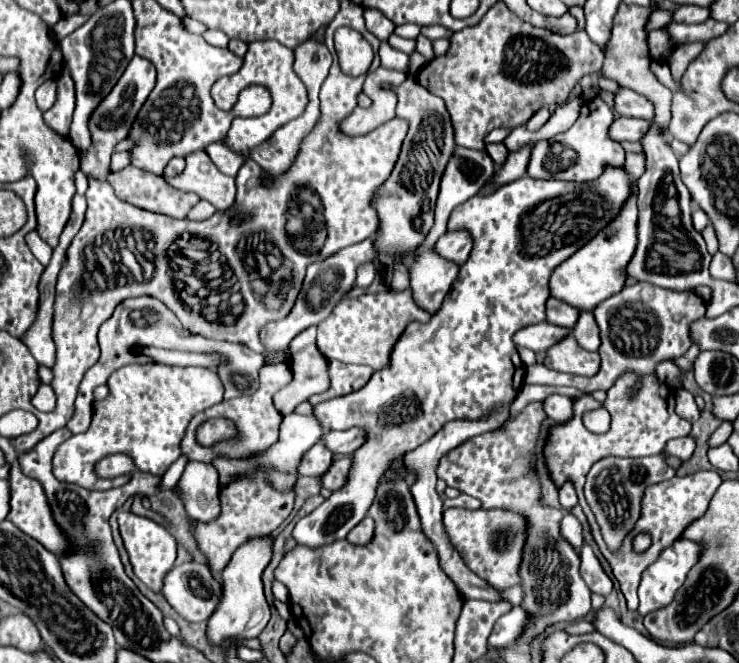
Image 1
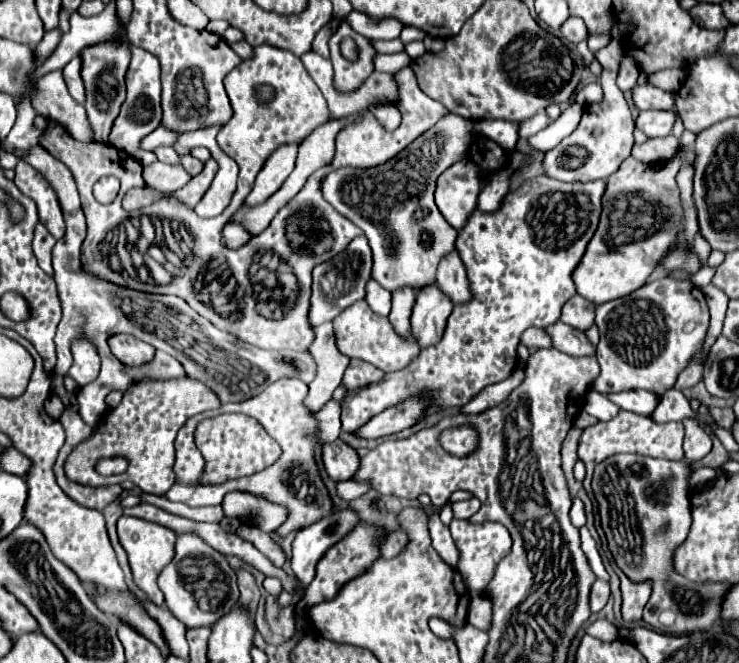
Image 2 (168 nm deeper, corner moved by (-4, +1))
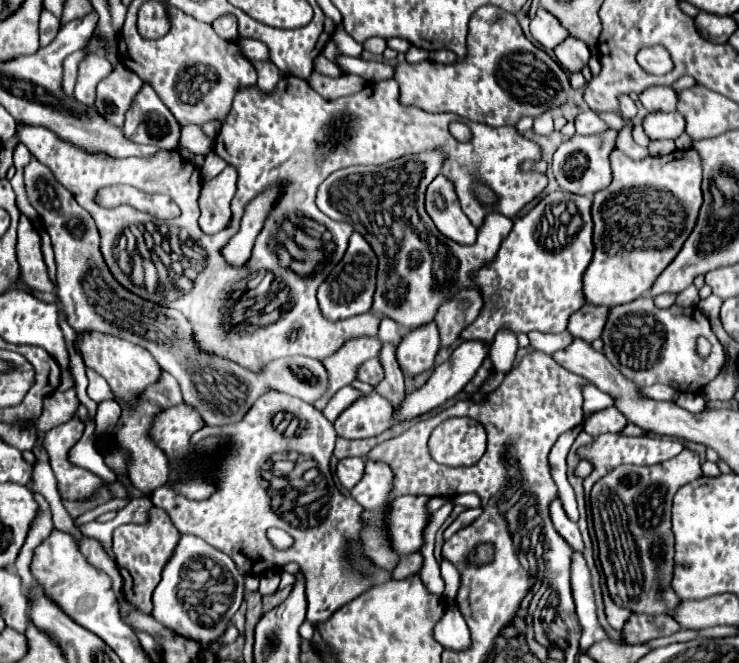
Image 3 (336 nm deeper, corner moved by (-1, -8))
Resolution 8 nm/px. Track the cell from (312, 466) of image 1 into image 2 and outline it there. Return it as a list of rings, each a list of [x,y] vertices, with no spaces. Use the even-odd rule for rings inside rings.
[[[337,439],[333,443],[325,443],[321,451],[321,461],[327,471],[327,475],[333,481],[347,481],[355,475],[359,467],[359,457],[353,447],[349,447],[345,441]]]

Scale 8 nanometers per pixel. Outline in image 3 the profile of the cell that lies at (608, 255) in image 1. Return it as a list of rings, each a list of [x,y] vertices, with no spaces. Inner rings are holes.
[[[694,148],[674,150],[666,156],[632,160],[620,150],[612,150],[612,184],[594,194],[594,260],[584,274],[584,296],[596,306],[620,306],[646,294],[660,272],[676,258],[682,244],[696,226],[702,206],[702,160]]]

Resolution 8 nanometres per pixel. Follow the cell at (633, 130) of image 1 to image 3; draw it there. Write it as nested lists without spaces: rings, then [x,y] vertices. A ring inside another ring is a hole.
[[[680,112],[672,114],[648,114],[644,118],[644,132],[648,134],[650,140],[662,140],[662,138],[672,138],[676,140],[684,132],[684,116]]]

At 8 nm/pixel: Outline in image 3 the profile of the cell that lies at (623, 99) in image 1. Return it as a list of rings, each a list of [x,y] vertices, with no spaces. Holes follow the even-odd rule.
[[[670,86],[648,88],[640,94],[640,102],[648,112],[674,112],[678,104],[678,94]]]

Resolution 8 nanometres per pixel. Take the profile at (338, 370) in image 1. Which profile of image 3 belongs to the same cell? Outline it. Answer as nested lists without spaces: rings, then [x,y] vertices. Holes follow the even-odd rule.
[[[372,358],[366,364],[362,364],[362,368],[358,370],[358,380],[368,382],[372,386],[376,386],[380,380],[384,378],[384,368],[380,364],[380,358]]]

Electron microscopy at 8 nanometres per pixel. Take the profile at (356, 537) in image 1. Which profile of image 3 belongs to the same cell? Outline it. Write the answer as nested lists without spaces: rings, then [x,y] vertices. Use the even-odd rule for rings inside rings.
[[[420,552],[402,556],[402,560],[398,562],[398,566],[396,566],[394,572],[392,572],[392,578],[394,578],[394,580],[404,580],[404,578],[408,578],[408,576],[412,576],[412,574],[418,574],[420,568],[422,568],[422,562],[424,562],[424,558],[422,558]]]

